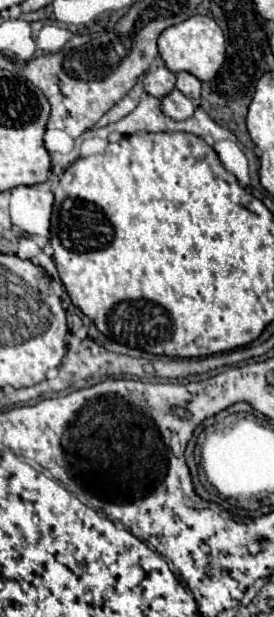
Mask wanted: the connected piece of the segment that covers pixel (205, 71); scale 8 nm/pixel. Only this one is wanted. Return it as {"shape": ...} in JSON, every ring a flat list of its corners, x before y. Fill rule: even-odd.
{"shape":[[191,16,159,36,159,54,171,72,191,72,199,80,213,80,225,60,225,36,211,16]]}

